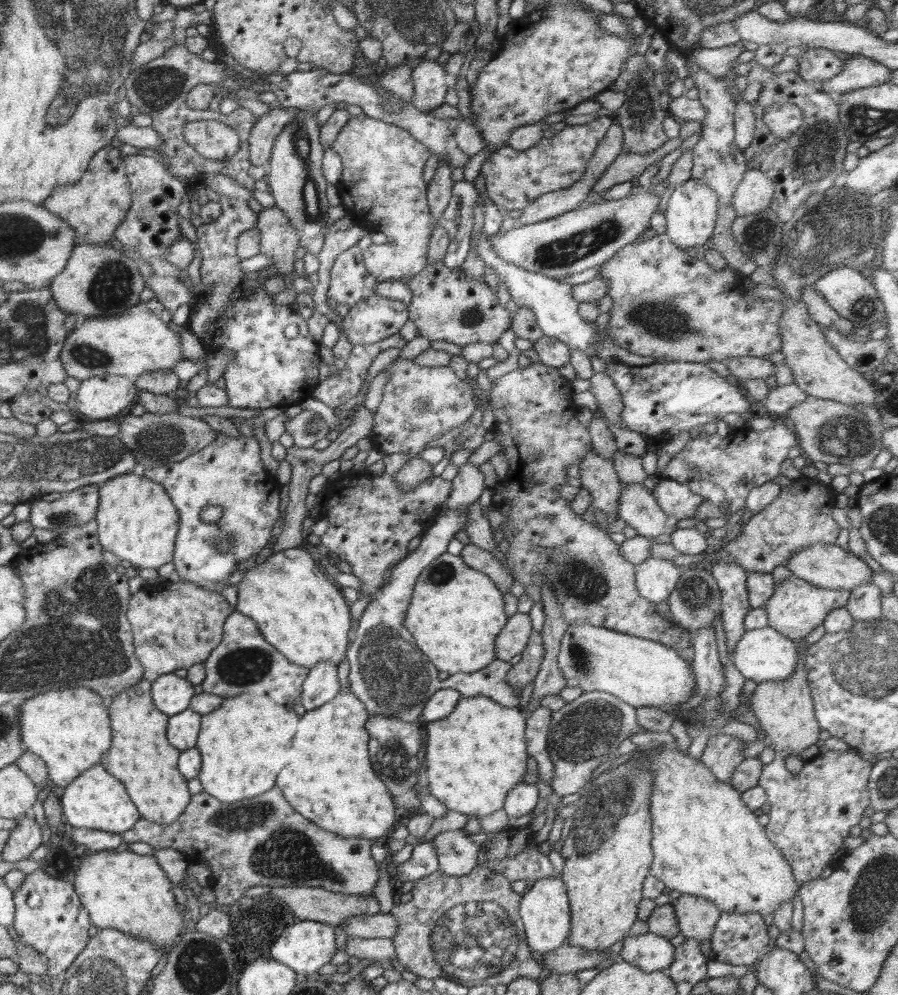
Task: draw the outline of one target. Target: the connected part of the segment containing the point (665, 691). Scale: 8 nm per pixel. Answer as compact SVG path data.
M572 624L560 644L558 667L562 670L568 687L581 688L582 693L606 692L634 708L672 705L679 708L697 695L693 664L688 665L672 648L652 640L629 636L590 624Z

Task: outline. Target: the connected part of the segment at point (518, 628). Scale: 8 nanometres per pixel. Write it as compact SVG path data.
M514 613L496 639L496 659L509 662L521 654L534 632L529 614Z

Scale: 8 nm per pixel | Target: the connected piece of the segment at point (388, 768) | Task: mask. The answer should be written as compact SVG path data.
M369 713L367 731L370 733L368 741L368 754L372 762L372 770L382 778L386 788L396 797L397 806L404 806L409 814L423 811L418 795L412 791L412 787L418 782L418 774L424 770L420 765L418 754L422 748L422 736L420 735L420 725L409 723L396 717L387 717L382 715L372 715Z

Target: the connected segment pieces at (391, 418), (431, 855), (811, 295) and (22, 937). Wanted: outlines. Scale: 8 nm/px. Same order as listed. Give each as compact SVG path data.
M398 357L385 369L390 370L390 377L368 437L376 449L385 450L388 455L402 453L406 456L404 466L395 474L395 481L408 491L432 475L433 465L419 454L428 443L470 420L476 404L471 387L449 366L420 366L413 359Z
M432 844L413 846L410 858L397 867L391 867L392 875L404 882L414 882L439 870L435 848Z
M806 285L802 289L802 299L806 303L810 318L821 328L835 328L841 335L854 333L856 325L846 318L842 318L814 289L813 285Z
M42 869L25 876L24 882L13 891L15 921L13 926L19 943L28 945L48 957L48 976L62 976L87 946L91 920L72 884L52 878Z

